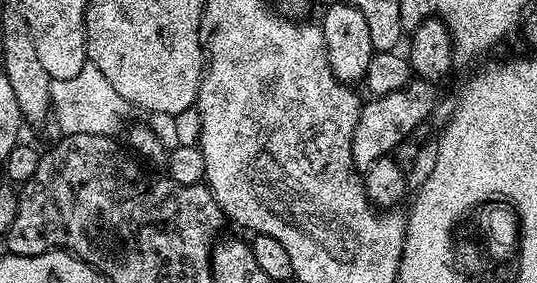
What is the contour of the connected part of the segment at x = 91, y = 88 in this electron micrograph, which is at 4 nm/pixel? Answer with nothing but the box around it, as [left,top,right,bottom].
[50,63,131,136]

